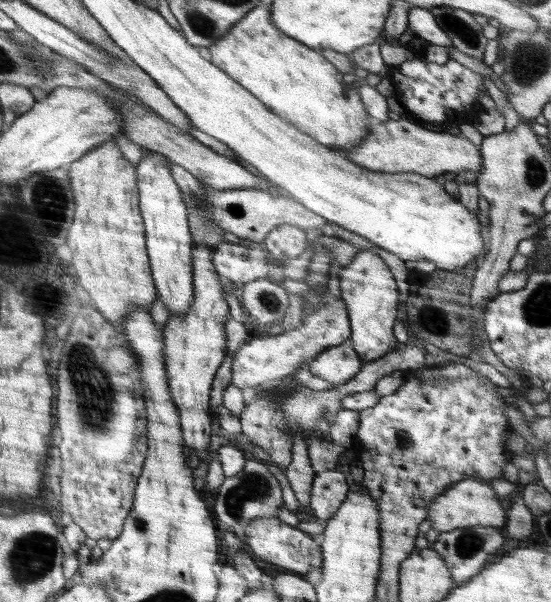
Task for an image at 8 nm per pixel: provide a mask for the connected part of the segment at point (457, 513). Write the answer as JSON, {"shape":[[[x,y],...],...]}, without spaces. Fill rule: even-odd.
{"shape":[[[466,479],[452,484],[445,494],[439,494],[430,506],[429,516],[432,528],[438,532],[450,532],[457,528],[474,526],[502,526],[502,505],[496,492],[488,483],[476,479]]]}

